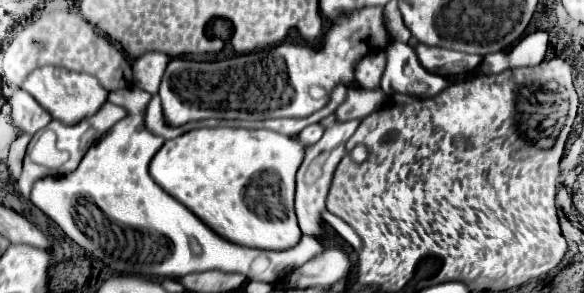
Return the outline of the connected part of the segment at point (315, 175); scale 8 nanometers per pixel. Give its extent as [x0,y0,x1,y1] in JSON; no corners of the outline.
[294,113,360,237]

